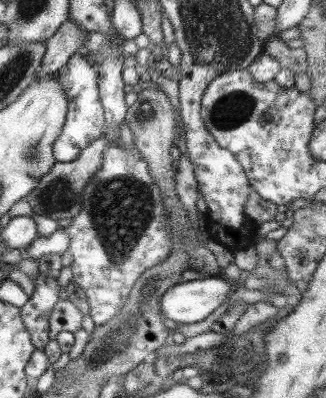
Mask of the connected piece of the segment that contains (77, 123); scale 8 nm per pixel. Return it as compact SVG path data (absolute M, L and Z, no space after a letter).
M83 51L78 52L68 60L58 73L58 80L69 98L67 121L63 132L54 144L55 159L58 162L72 162L81 156L82 150L98 137L104 136L105 113L99 98L98 72Z

